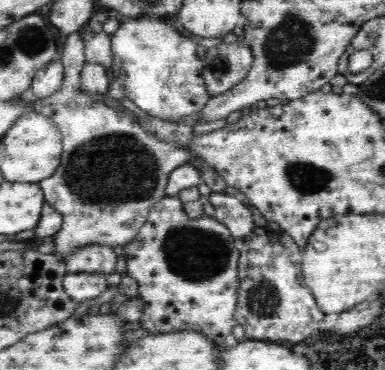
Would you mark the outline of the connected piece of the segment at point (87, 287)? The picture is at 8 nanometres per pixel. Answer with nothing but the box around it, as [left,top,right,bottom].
[63,272,109,304]

